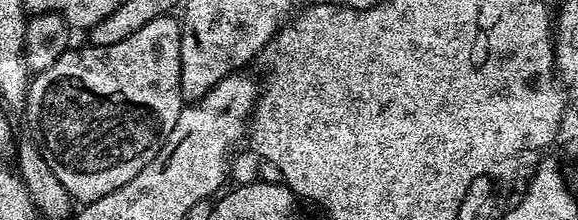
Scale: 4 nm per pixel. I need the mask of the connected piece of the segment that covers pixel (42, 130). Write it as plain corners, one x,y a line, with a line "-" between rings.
168,16
149,20
145,28
137,28
137,32
121,40
121,44
84,44
80,50
68,48
53,68
40,70
32,77
25,107
27,122
31,125
30,137
76,203
96,202
101,196
109,196
109,192
117,192
117,188
129,184
129,180
161,152
161,144
165,144
169,132
173,132
173,124
177,124
177,116
185,105
179,87
181,26
173,19

